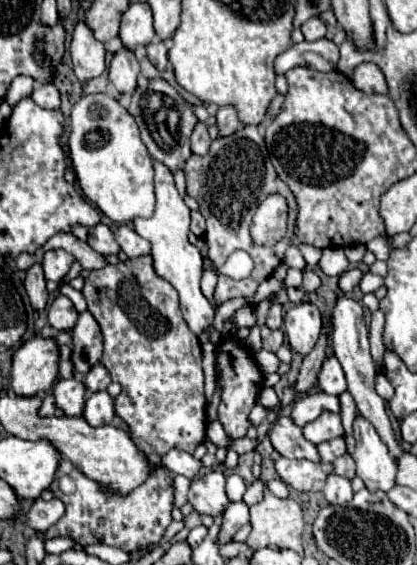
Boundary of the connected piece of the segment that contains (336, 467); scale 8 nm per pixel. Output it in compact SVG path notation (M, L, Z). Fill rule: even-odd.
M346 452L344 456L340 456L340 458L336 458L334 462L332 462L332 470L330 472L334 472L334 474L338 474L338 476L346 476L346 478L354 478L356 476L356 464L354 464L354 460L352 460L352 456Z

